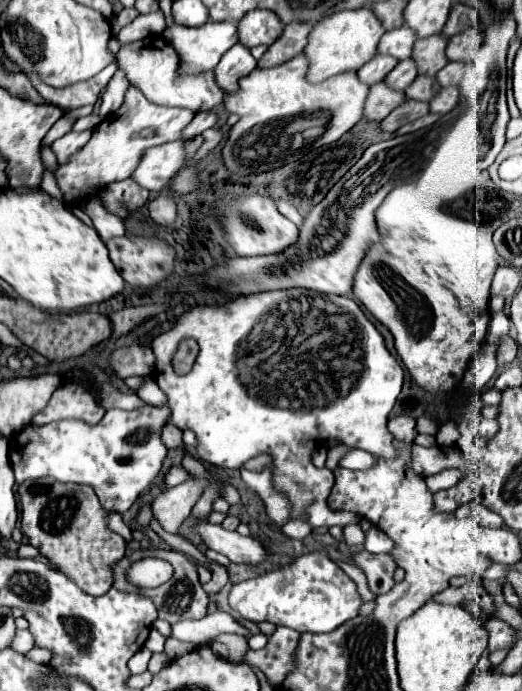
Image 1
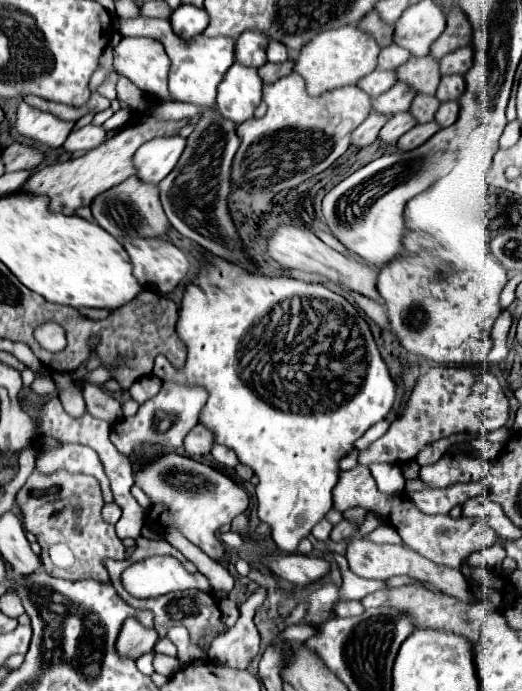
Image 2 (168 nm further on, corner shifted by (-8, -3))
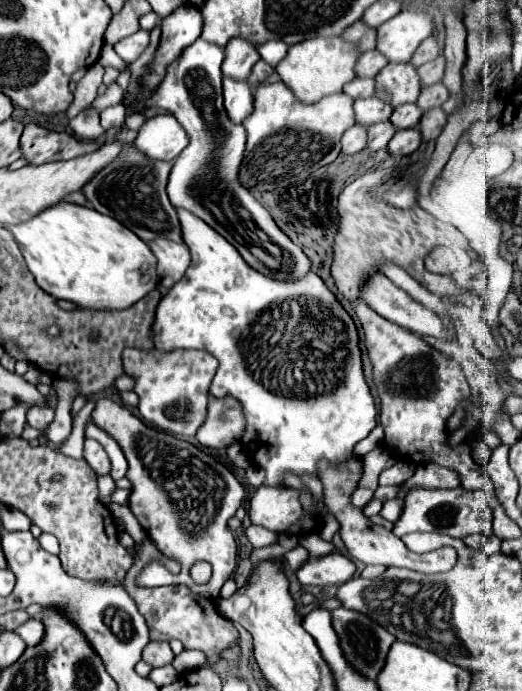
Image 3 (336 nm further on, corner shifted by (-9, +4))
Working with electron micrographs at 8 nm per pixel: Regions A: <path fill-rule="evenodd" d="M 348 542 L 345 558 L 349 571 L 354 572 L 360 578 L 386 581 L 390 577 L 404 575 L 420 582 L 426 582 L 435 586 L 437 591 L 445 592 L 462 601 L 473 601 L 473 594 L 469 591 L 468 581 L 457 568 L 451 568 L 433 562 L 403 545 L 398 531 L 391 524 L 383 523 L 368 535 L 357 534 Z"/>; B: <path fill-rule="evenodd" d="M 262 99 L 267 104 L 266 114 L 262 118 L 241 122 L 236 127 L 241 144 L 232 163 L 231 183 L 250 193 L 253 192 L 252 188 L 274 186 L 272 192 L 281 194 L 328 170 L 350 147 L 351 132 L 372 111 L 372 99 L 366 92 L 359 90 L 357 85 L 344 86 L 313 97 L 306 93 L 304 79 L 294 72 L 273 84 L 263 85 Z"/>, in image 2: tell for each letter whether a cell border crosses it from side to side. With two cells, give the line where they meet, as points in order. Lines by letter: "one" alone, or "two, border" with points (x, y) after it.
A: two, border (365, 535), (367, 539), (375, 542), (402, 545)
B: one

